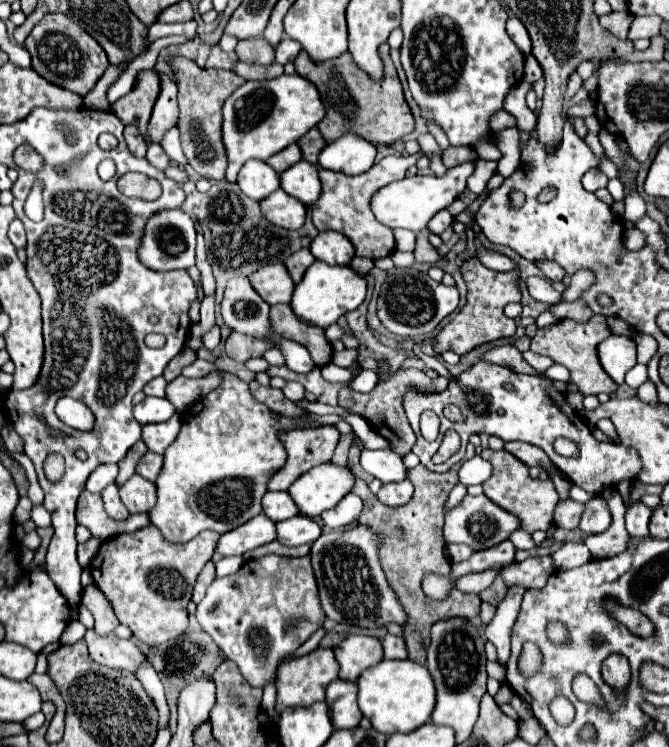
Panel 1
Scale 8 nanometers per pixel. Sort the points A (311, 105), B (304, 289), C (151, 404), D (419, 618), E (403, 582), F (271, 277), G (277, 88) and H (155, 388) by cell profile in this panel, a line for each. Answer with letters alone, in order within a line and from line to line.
A G
B
C
D E
F
H

